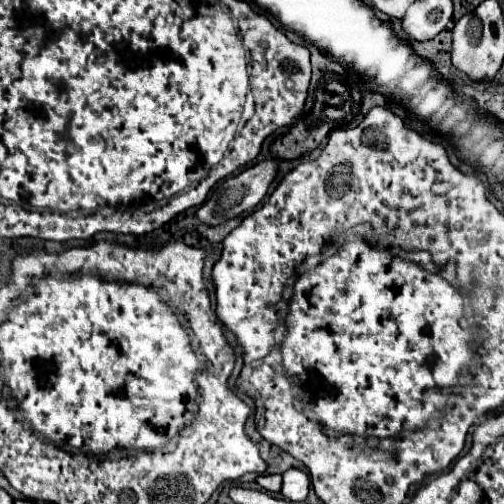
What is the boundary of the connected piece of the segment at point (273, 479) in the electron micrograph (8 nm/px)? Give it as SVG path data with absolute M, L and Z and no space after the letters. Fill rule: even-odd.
M259 475L257 483L265 489L265 491L281 491L281 475Z

